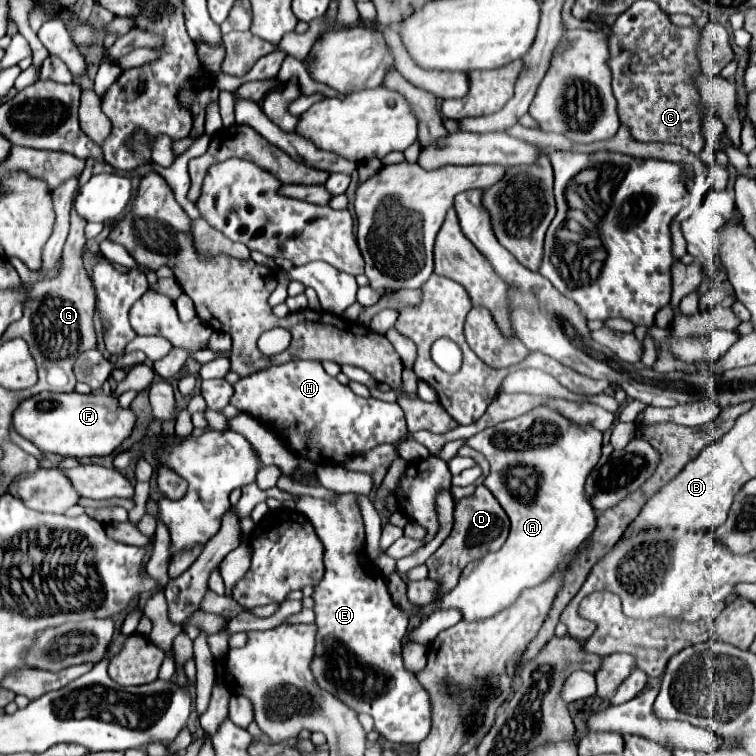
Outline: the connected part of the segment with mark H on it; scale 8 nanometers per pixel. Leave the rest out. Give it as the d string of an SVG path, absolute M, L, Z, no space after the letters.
M298 359L240 377L234 383L234 395L230 397L230 405L258 419L266 429L270 429L282 441L286 449L316 465L344 465L348 459L366 455L376 445L398 443L404 437L404 433L408 433L404 413L398 403L386 403L374 397L364 399L354 395L348 385L342 385L336 377L330 377L324 371L322 363L318 361Z

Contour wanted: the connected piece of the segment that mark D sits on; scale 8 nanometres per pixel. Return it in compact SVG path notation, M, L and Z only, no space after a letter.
M478 485L474 495L470 497L464 497L456 503L456 509L454 509L454 529L452 533L448 535L448 539L436 549L434 555L430 555L430 559L426 561L426 567L430 571L428 577L436 579L442 583L440 587L440 593L442 595L444 591L450 591L452 587L456 587L458 579L460 579L460 571L470 563L470 561L476 561L480 557L484 557L486 553L490 551L498 551L502 547L502 543L506 541L508 537L508 529L510 529L510 521L508 521L508 515L504 513L504 509L500 507L500 503L496 501L496 497L484 487L484 485Z

